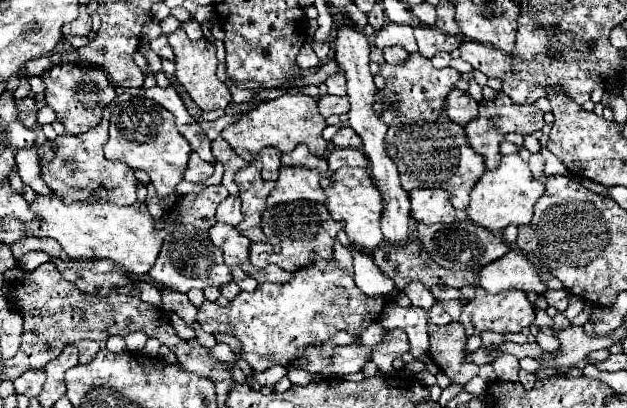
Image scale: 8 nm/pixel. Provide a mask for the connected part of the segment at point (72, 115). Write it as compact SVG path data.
M61 63L42 75L45 83L45 101L49 107L55 109L57 121L63 123L69 133L83 133L95 127L101 119L105 105L109 105L115 97L115 87L109 83L107 73L95 65Z

